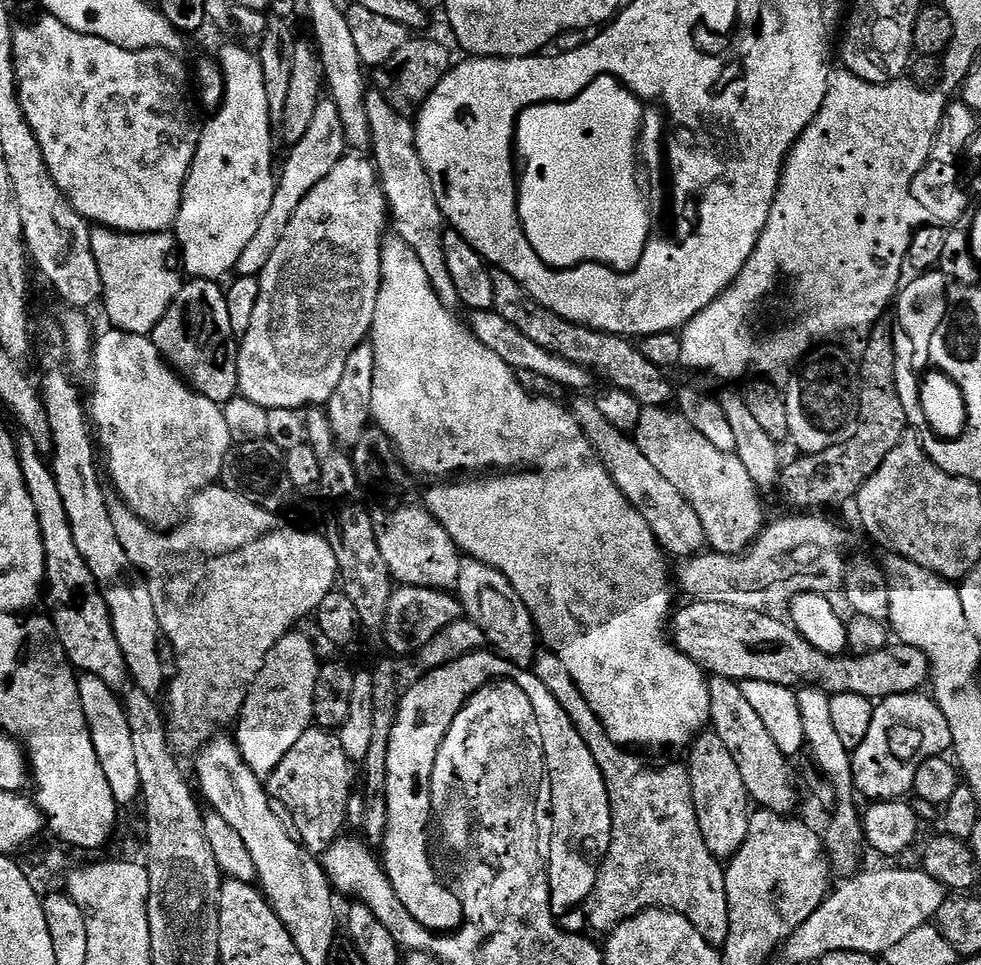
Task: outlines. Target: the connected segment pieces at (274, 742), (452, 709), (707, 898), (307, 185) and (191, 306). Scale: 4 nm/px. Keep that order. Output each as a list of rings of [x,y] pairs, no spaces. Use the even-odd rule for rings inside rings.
[[[257,675],[248,688],[235,725],[236,736],[234,735],[234,743],[244,757],[247,771],[257,778],[267,778],[276,769],[278,762],[282,762],[282,758],[290,754],[294,742],[302,738],[309,723],[307,720],[310,720],[309,713],[308,716],[304,713],[304,707],[307,709],[311,705],[314,687],[311,679],[279,684],[264,675]]]
[[[471,654],[462,657],[461,660],[450,661],[435,668],[432,671],[425,671],[422,678],[419,677],[416,683],[416,820],[412,824],[412,829],[408,832],[383,832],[382,842],[388,849],[382,855],[382,864],[385,871],[393,883],[396,890],[396,898],[400,900],[406,910],[420,925],[421,929],[428,930],[432,920],[428,916],[432,916],[435,912],[440,912],[440,920],[436,920],[432,924],[433,933],[448,934],[453,930],[461,927],[462,921],[465,919],[464,908],[460,905],[460,900],[447,888],[446,885],[440,884],[440,880],[436,877],[436,872],[431,868],[432,860],[428,856],[424,856],[424,851],[428,848],[428,822],[430,824],[432,813],[431,802],[431,774],[418,774],[418,772],[432,772],[435,756],[439,752],[439,746],[451,723],[454,722],[455,715],[464,707],[472,695],[480,688],[489,683],[490,678],[487,676],[488,668],[484,664],[480,664],[479,655]]]
[[[577,702],[571,705],[568,711],[568,717],[574,722],[574,726],[580,729],[582,738],[586,742],[586,746],[590,750],[590,754],[596,759],[596,765],[600,767],[600,776],[606,782],[606,790],[608,791],[608,801],[610,802],[610,810],[612,811],[612,837],[610,838],[610,846],[608,851],[604,853],[603,860],[598,865],[596,873],[596,885],[594,890],[589,894],[586,901],[586,909],[588,908],[588,920],[603,934],[611,933],[612,929],[617,928],[619,924],[623,924],[625,920],[631,916],[638,916],[641,912],[649,910],[663,910],[671,912],[678,916],[684,916],[692,923],[694,930],[706,943],[713,946],[723,946],[727,936],[727,910],[728,899],[726,898],[726,886],[724,885],[724,868],[721,861],[706,846],[706,842],[702,838],[702,830],[698,826],[698,818],[694,810],[694,802],[692,801],[692,780],[688,776],[687,767],[683,763],[668,764],[665,768],[651,768],[648,764],[643,764],[636,756],[631,756],[631,751],[625,750],[621,745],[613,743],[606,735],[600,721],[592,718],[589,719],[588,728],[584,725],[584,715],[589,715],[590,709],[587,704]]]
[[[330,98],[321,99],[314,110],[314,120],[310,122],[310,128],[306,130],[306,134],[302,134],[297,144],[291,145],[292,153],[289,154],[284,169],[279,169],[276,193],[271,199],[270,207],[266,210],[257,233],[250,238],[249,245],[242,250],[242,255],[236,263],[235,271],[240,276],[257,277],[265,268],[302,198],[306,198],[306,194],[310,194],[310,190],[314,190],[314,186],[318,186],[318,182],[322,182],[322,178],[326,178],[326,174],[330,174],[330,170],[334,170],[336,163],[346,155],[344,136],[346,137],[346,129],[338,106]]]
[[[189,279],[150,334],[150,339],[176,375],[193,392],[225,406],[238,396],[240,383],[236,365],[238,340],[230,326],[228,298],[225,289],[220,286],[214,280]]]

